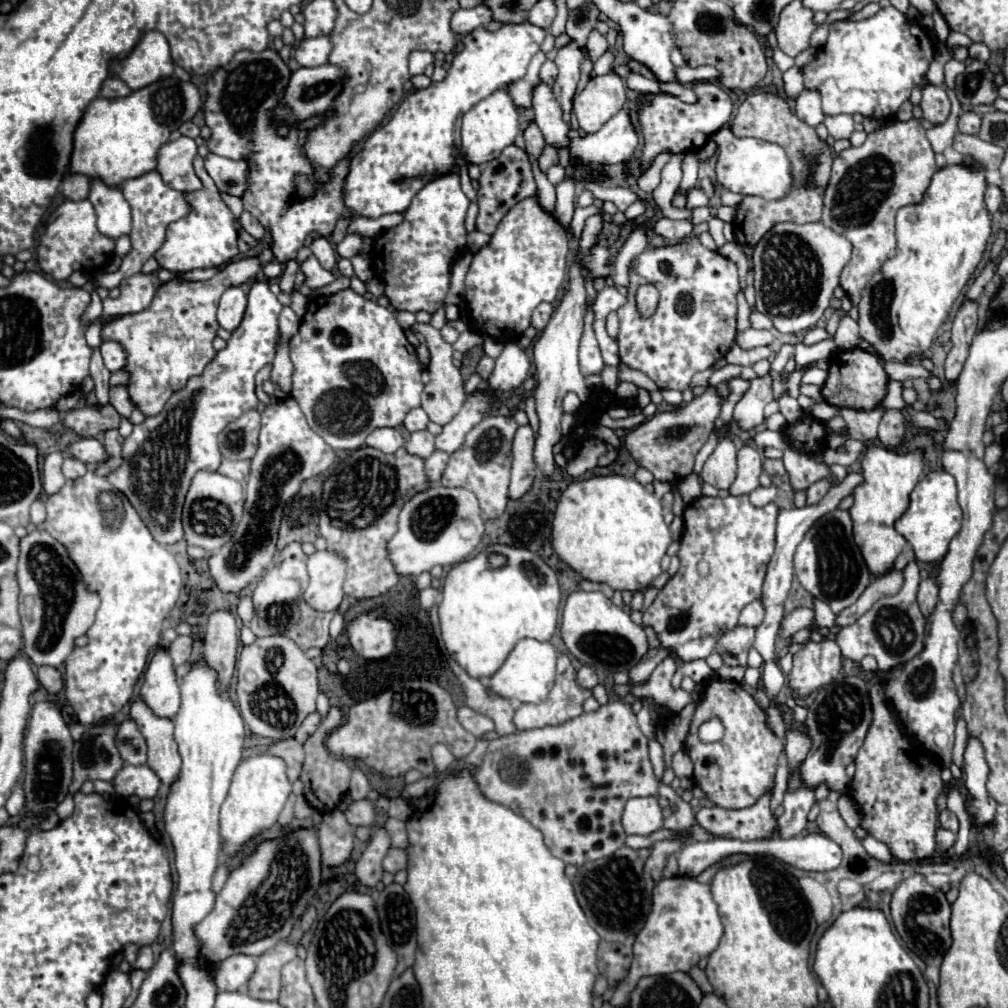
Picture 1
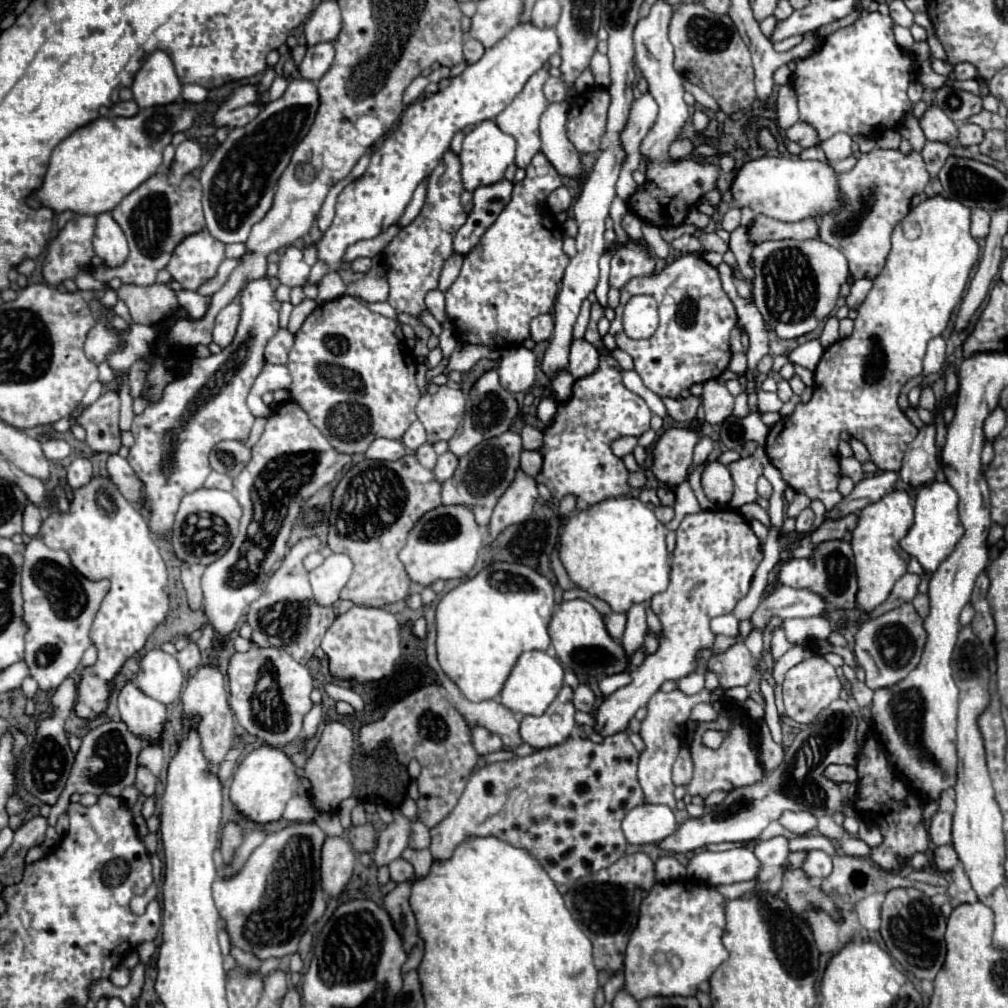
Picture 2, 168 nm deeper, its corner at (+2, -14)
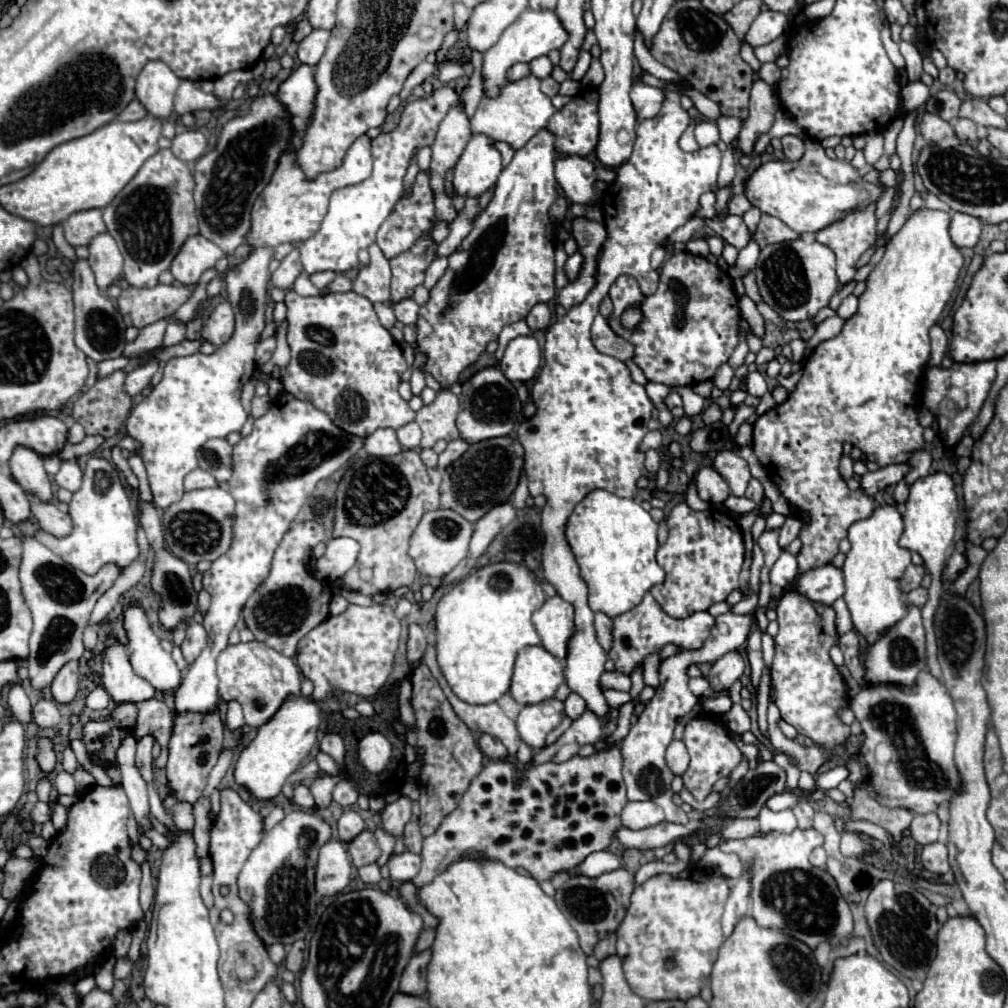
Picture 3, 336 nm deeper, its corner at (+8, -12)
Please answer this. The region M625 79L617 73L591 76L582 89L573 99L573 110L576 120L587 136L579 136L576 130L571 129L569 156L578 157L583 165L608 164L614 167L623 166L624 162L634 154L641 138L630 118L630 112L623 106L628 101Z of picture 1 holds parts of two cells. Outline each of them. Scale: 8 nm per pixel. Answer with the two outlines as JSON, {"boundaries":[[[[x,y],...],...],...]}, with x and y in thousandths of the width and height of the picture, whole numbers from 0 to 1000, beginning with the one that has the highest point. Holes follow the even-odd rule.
{"boundaries":[[[[612,72],[584,76],[581,86],[568,98],[568,109],[577,130],[592,131],[618,109],[624,98],[621,87],[620,78]]],[[[615,109],[595,129],[574,135],[566,128],[564,155],[573,156],[578,164],[603,163],[618,165],[629,153],[636,137],[625,117],[623,109]]]]}

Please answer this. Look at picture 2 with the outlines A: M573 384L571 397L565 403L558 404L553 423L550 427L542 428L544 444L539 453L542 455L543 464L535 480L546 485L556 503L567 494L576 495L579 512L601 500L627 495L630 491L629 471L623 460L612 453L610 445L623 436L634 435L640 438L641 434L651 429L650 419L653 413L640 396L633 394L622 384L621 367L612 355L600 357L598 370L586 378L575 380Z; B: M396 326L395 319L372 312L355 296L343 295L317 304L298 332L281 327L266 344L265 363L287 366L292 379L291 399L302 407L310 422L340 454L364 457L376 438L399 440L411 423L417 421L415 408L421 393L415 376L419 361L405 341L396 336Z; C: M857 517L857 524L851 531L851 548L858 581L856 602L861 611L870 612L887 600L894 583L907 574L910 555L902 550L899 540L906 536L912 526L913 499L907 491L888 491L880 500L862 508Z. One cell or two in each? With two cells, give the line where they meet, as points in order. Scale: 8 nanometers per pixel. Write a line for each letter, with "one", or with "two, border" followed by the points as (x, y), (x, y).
A: one
B: two, border (295, 333), (294, 341), (285, 364)
C: one

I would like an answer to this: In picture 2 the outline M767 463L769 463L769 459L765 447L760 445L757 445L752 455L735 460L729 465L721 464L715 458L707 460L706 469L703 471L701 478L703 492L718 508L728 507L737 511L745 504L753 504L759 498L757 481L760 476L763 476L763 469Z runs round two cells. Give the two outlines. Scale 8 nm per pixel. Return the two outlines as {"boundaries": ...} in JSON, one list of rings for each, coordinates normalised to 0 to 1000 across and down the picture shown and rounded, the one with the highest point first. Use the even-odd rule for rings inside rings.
{"boundaries":[[[[751,441],[746,451],[734,454],[722,461],[727,477],[727,492],[721,502],[732,506],[739,500],[747,500],[753,494],[751,477],[757,472],[757,465],[763,459],[759,443]]],[[[708,454],[701,456],[699,462],[695,474],[697,488],[712,504],[720,504],[727,492],[727,477],[722,461]]]]}

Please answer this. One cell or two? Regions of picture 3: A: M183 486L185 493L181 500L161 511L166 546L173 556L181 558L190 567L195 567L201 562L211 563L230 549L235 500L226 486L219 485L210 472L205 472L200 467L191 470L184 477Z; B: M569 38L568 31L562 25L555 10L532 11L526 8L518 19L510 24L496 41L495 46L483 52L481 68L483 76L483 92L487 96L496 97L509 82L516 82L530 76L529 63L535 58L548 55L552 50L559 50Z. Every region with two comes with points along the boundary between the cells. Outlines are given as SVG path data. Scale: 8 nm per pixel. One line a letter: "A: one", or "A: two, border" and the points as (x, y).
A: two, border (218, 485), (201, 487), (185, 491)
B: two, border (528, 63), (514, 63), (506, 72), (506, 77), (509, 81)

